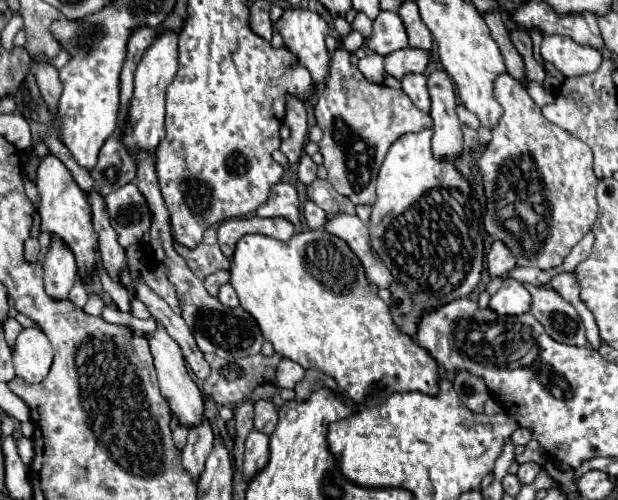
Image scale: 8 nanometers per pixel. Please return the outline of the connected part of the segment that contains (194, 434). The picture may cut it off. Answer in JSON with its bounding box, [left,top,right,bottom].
[183,417,213,481]

